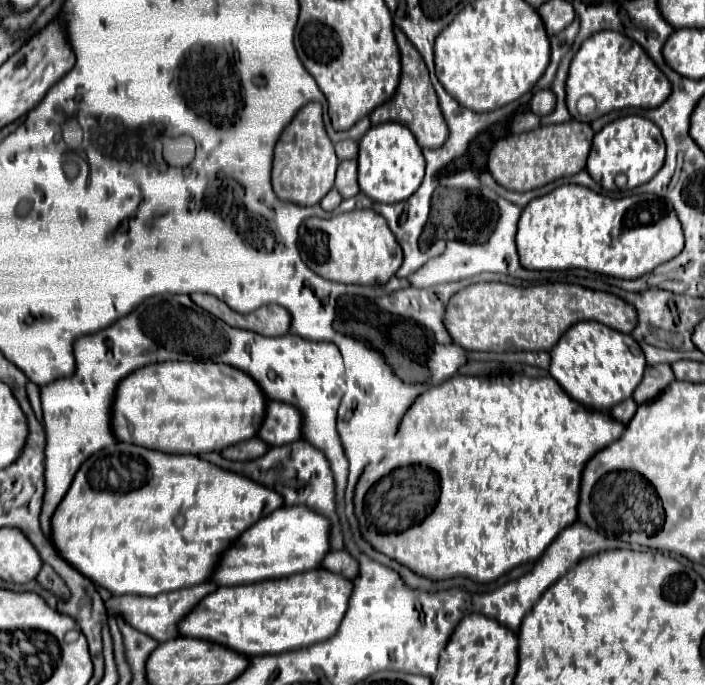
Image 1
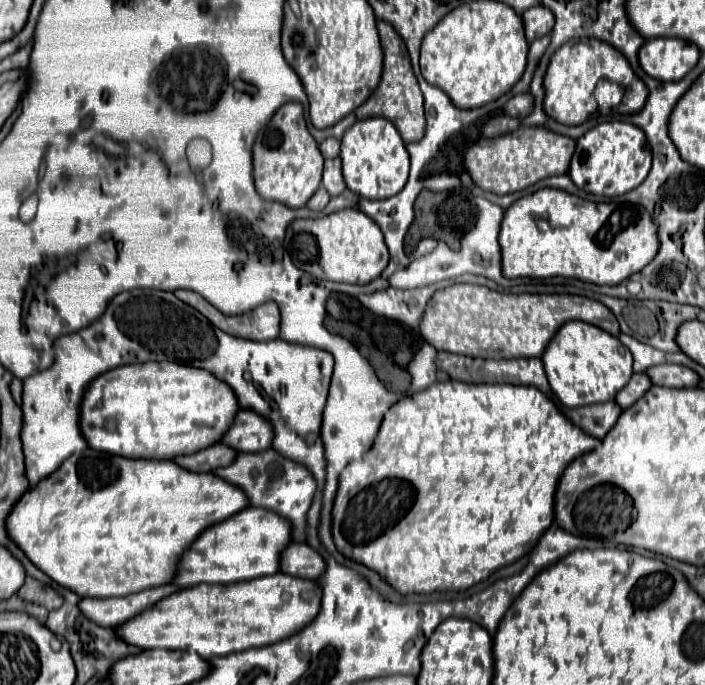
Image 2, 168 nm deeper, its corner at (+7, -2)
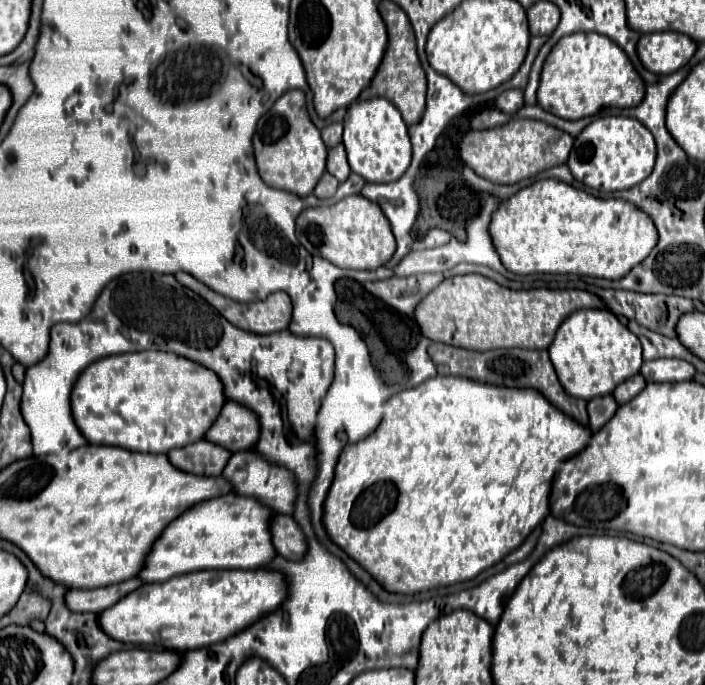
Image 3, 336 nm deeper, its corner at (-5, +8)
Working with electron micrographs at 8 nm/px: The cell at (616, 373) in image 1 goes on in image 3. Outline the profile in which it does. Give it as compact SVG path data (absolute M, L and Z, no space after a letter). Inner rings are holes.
M584 308L572 312L560 324L548 352L562 388L570 396L584 400L610 394L626 378L638 374L642 366L640 340L604 308Z

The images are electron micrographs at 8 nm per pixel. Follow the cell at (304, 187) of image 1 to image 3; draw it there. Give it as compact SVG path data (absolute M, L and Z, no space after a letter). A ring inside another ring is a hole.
M288 90L274 102L274 106L258 120L252 146L258 172L272 188L296 196L310 196L320 176L326 172L328 150L320 138L320 130L308 118L302 90Z

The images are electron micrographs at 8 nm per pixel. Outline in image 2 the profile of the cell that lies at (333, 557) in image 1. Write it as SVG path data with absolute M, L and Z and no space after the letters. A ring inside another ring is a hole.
M292 542L282 554L282 572L298 578L320 578L326 572L324 558L308 544Z

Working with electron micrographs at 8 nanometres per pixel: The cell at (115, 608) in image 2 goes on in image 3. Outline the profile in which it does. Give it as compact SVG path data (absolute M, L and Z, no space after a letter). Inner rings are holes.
M132 578L132 580L124 580L118 584L92 588L92 590L68 590L64 600L66 600L66 606L72 608L72 612L94 612L94 614L98 614L98 612L110 608L112 604L116 604L116 600L120 600L128 592L136 590L140 584L142 584L142 580Z

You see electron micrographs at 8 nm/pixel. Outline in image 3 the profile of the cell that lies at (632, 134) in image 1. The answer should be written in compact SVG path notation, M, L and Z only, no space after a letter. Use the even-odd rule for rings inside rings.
M606 116L590 122L576 138L568 158L568 168L576 180L594 190L628 190L650 176L656 160L656 142L648 128L624 116Z

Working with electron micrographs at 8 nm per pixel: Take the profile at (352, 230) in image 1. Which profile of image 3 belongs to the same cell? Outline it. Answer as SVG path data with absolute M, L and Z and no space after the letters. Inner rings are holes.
M360 194L346 196L332 206L306 208L296 220L296 236L310 254L322 256L340 268L352 270L376 270L384 266L396 250L388 218L378 204Z

